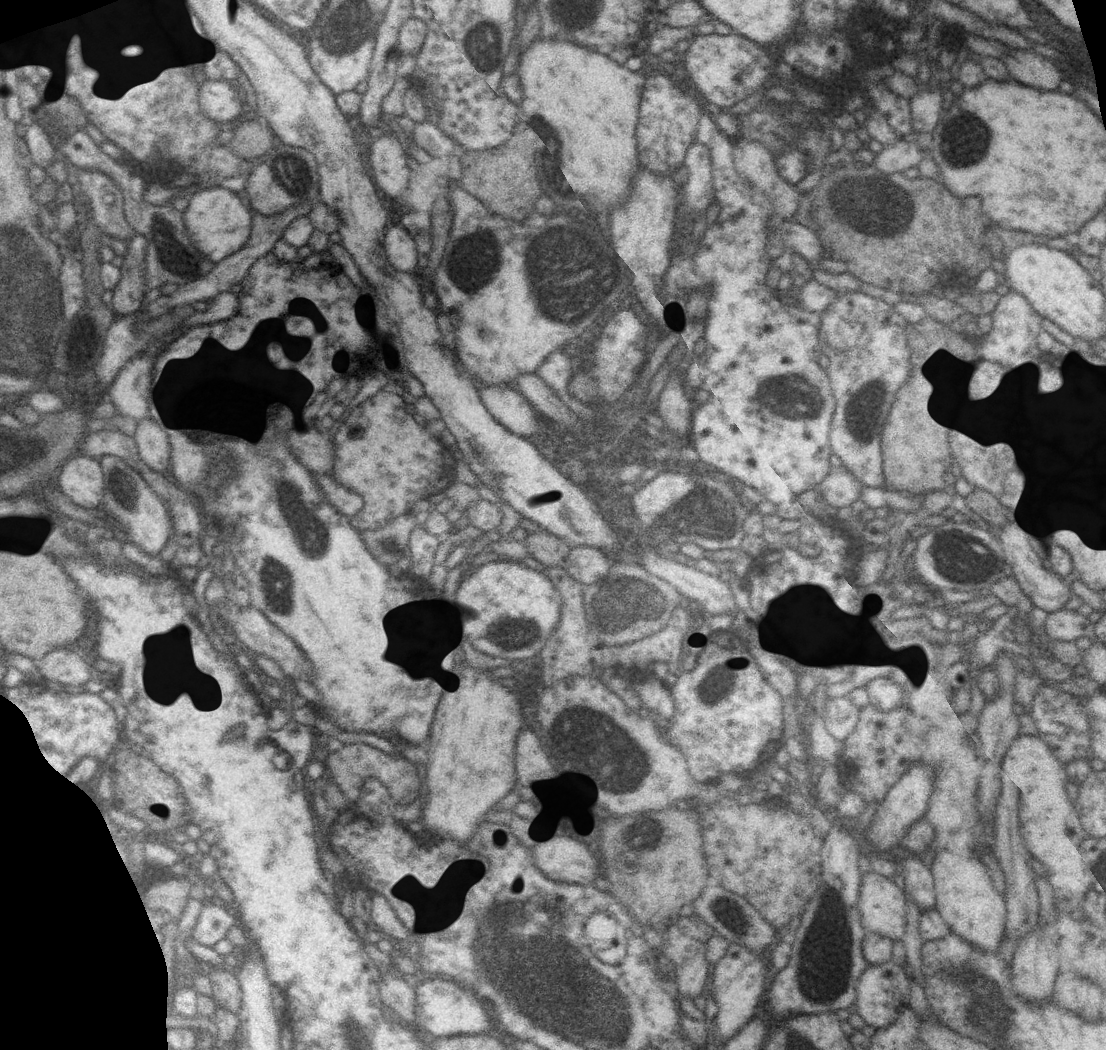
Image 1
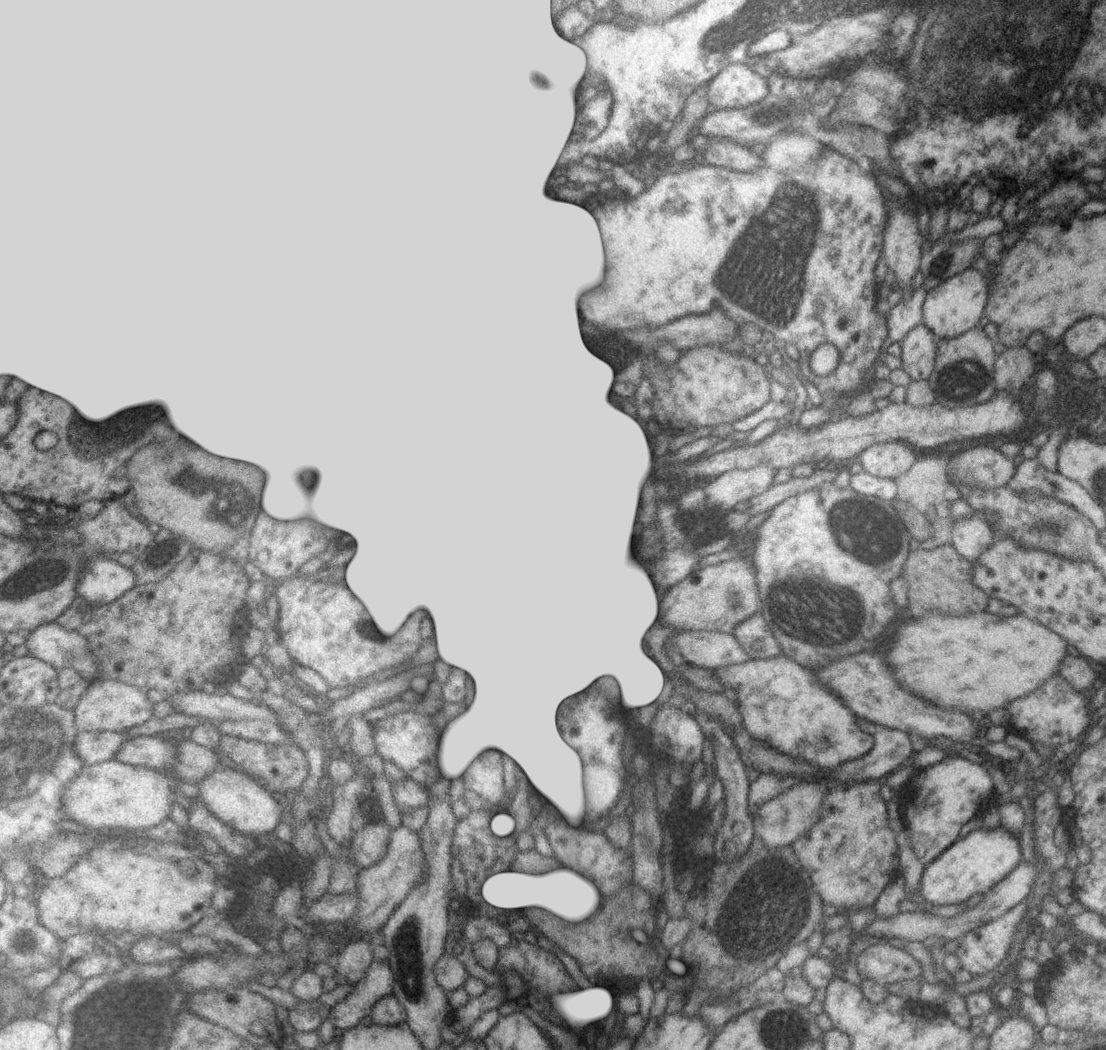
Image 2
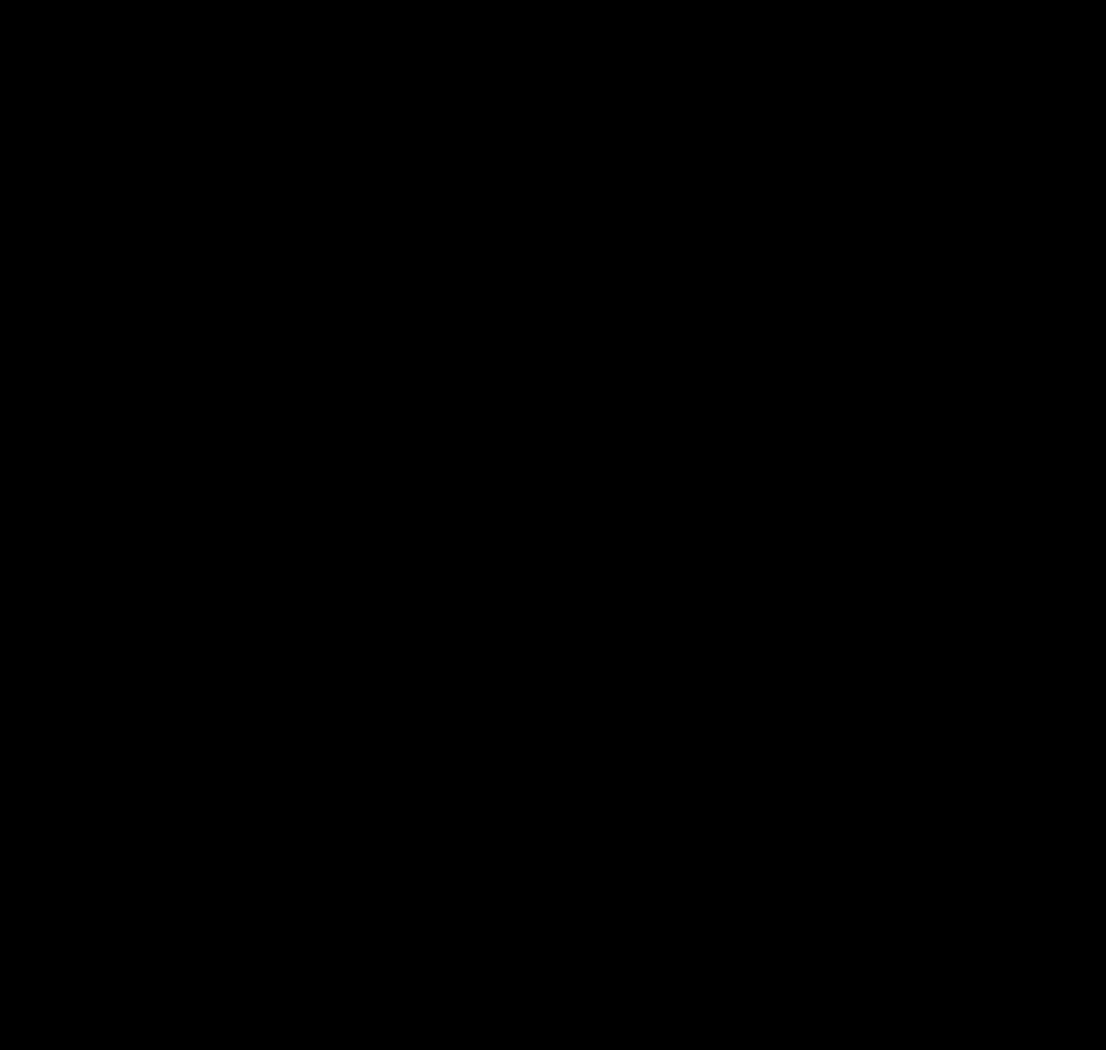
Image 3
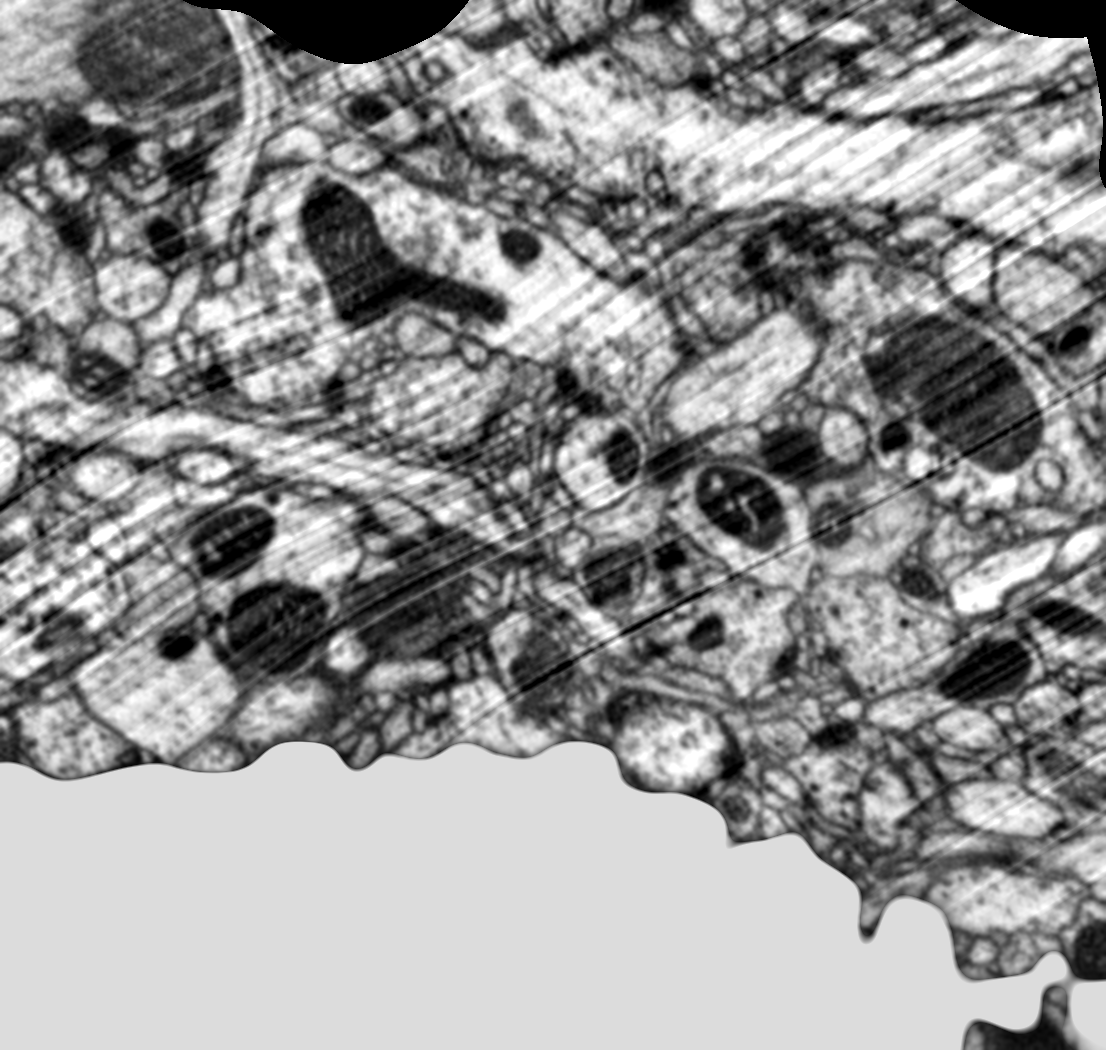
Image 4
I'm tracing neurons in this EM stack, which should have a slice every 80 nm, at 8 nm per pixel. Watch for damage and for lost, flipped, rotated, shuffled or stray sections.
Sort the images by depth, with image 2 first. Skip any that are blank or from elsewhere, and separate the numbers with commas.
2, 4, 1

